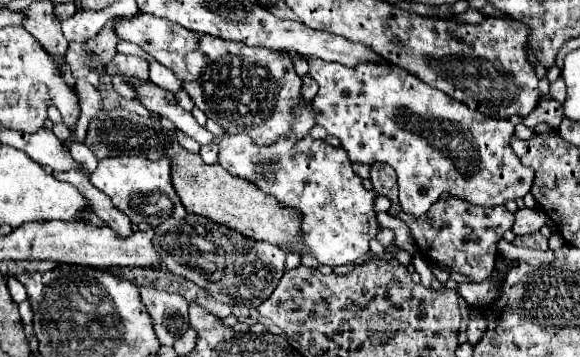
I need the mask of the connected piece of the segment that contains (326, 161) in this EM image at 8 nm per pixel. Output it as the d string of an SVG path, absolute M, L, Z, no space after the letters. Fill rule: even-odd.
M124 76L122 80L134 90L136 100L146 110L168 118L178 130L192 136L200 144L218 144L218 162L230 174L256 184L262 192L272 194L284 206L300 210L304 216L302 252L312 254L320 264L328 264L332 268L340 264L354 264L364 252L368 252L368 242L380 228L374 212L374 198L378 194L362 186L362 178L354 174L346 150L328 146L324 140L314 140L310 136L302 140L278 138L272 146L256 146L250 138L246 138L246 134L214 136L206 128L196 126L194 116L178 106L174 92L162 90L150 80L136 82L134 78Z

